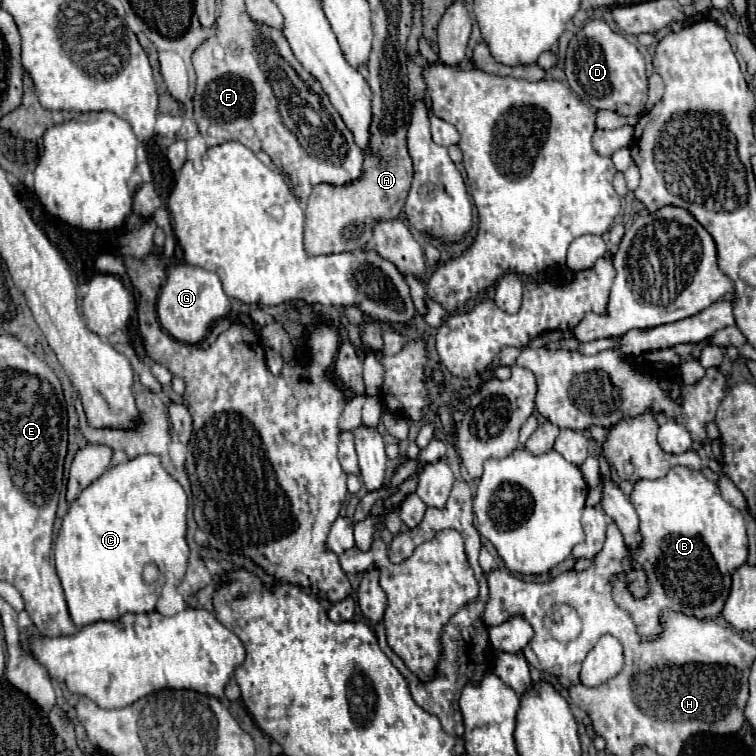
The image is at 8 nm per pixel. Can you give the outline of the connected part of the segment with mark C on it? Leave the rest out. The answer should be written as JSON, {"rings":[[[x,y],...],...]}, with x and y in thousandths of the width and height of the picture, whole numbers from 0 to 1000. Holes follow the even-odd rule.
{"rings":[[[201,599],[169,607],[167,612],[143,620],[132,634],[116,642],[103,655],[103,660],[93,665],[71,721],[74,755],[85,776],[95,821],[103,829],[111,829],[127,821],[153,821],[156,813],[164,811],[201,808],[206,803],[212,776],[222,758],[235,771],[246,758],[246,745],[251,734],[251,724],[246,716],[246,679],[249,657],[241,642],[214,618],[212,604]],[[196,745],[204,745],[212,753],[212,766],[204,771],[193,771],[188,763],[188,753]]]}

